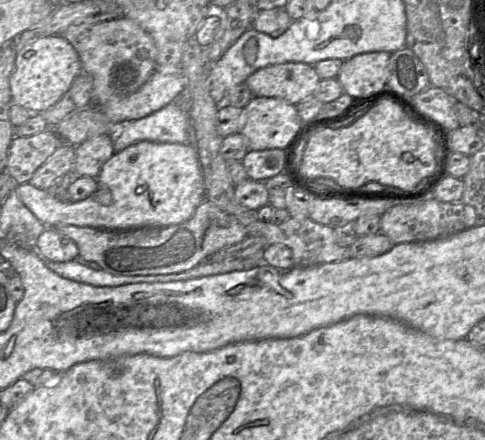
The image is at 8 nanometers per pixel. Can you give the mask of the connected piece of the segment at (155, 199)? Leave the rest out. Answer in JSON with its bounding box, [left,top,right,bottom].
[16,141,206,231]

